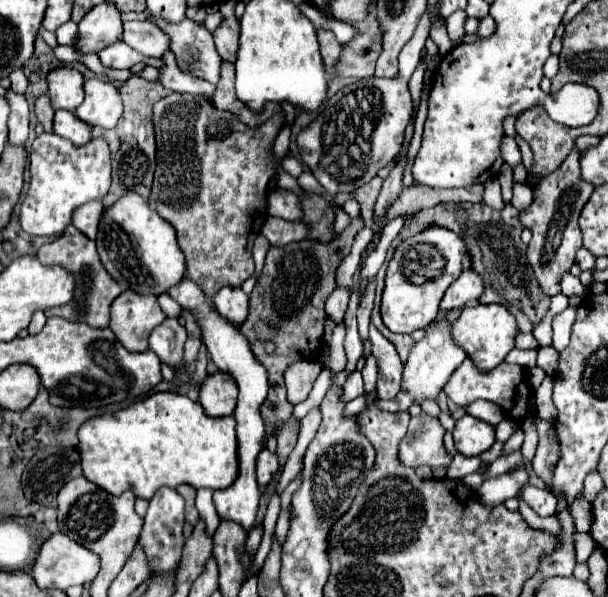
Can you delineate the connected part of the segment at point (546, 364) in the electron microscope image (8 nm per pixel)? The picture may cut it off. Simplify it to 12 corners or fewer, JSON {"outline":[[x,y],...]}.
{"outline":[[552,345],[540,347],[537,366],[547,375],[558,370],[559,353]]}

